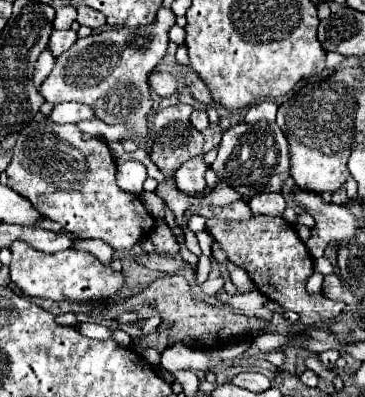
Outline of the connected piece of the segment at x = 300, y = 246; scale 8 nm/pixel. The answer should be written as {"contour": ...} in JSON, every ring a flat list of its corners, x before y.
{"contour":[[252,216,244,222,224,222,212,218,206,222,206,230,222,246,228,260,248,272,256,288,268,300,278,302,286,310,298,312,302,324,322,324,336,318,344,310,342,302,334,302,322,294,308,294,306,282,314,272,314,262,306,250,306,244,298,238,296,228,284,218]]}

